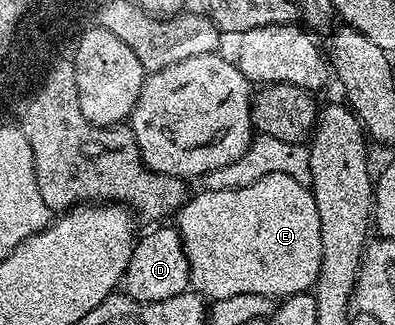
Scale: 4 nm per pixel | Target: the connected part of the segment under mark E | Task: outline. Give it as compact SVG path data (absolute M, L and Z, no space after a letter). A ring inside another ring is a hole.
M268 174L252 186L240 186L239 188L229 188L228 190L212 190L207 192L199 190L198 193L191 195L187 199L186 205L178 209L176 213L176 227L178 233L182 235L182 245L188 258L190 267L190 288L209 298L211 301L220 298L232 298L236 294L248 294L249 296L268 296L271 298L285 298L294 296L297 292L310 292L314 283L318 281L320 274L320 262L322 261L322 243L320 242L320 214L316 214L316 202L314 193L310 191L307 185L296 182L288 174Z

